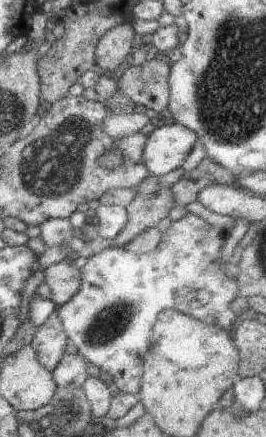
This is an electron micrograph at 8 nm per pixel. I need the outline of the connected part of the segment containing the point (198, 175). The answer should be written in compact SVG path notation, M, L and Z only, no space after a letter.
M207 156L196 168L186 171L171 189L177 204L187 205L198 201L199 192L208 185L228 184L236 185L235 176Z

